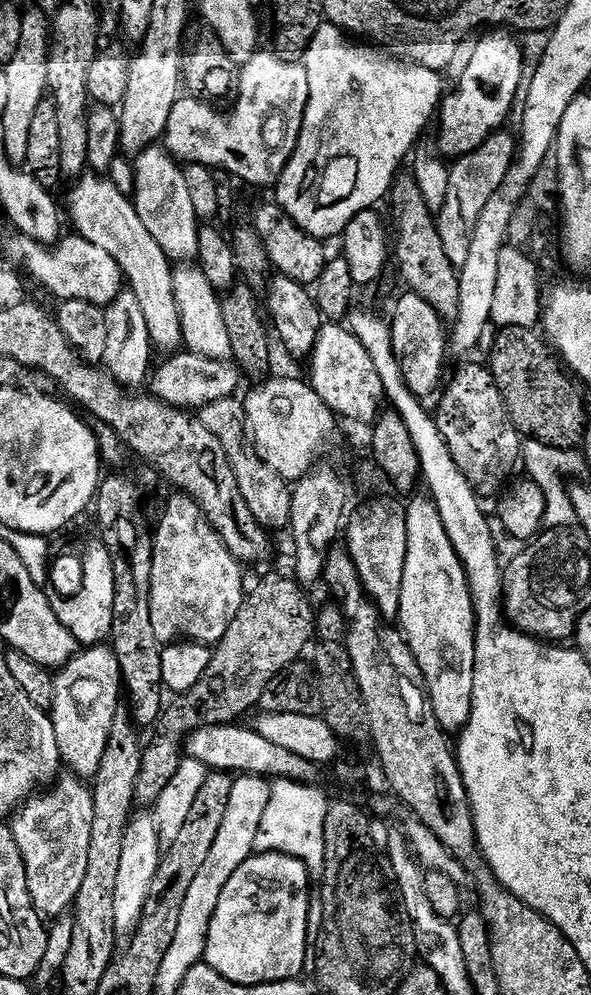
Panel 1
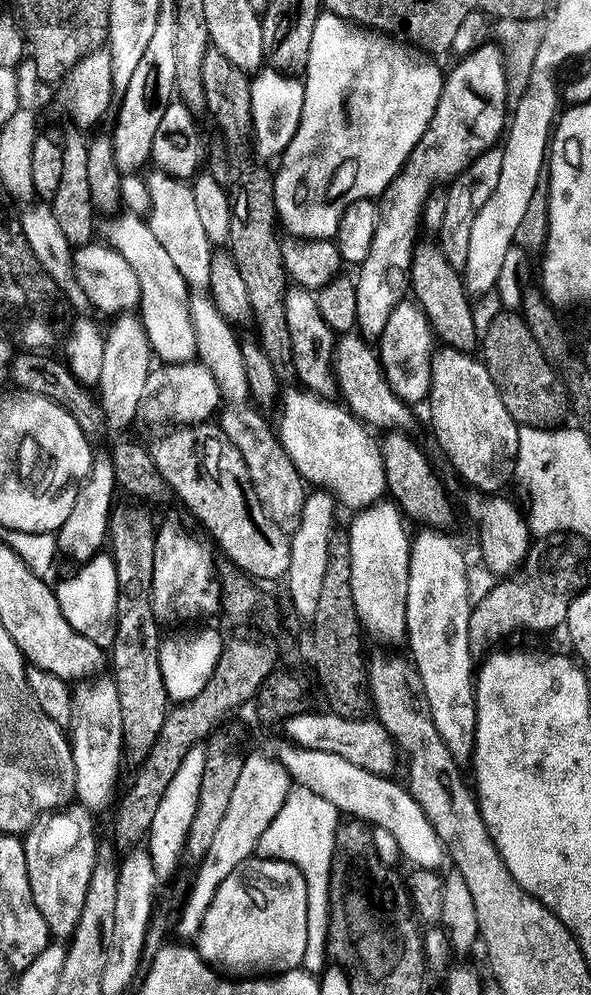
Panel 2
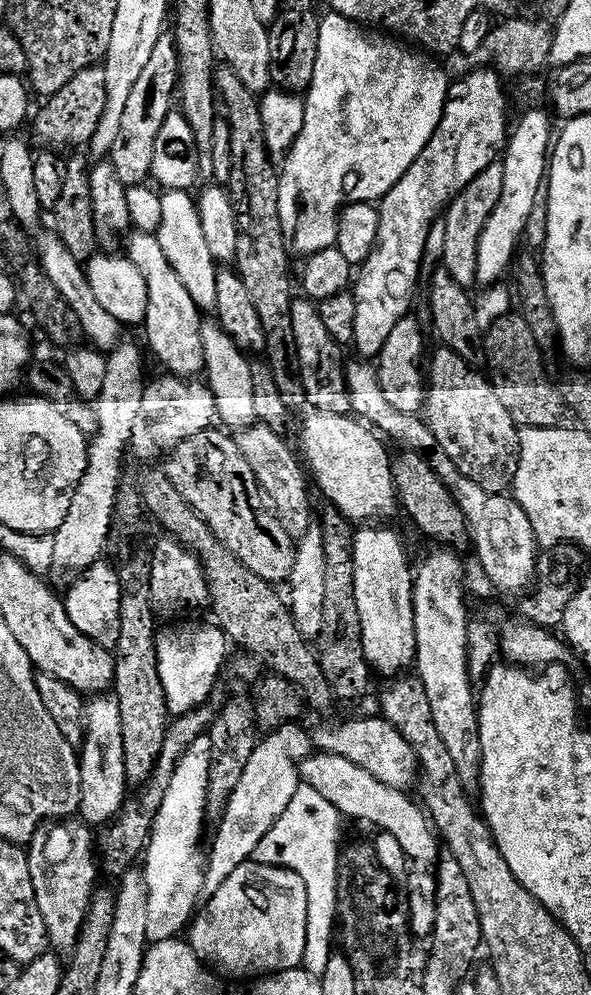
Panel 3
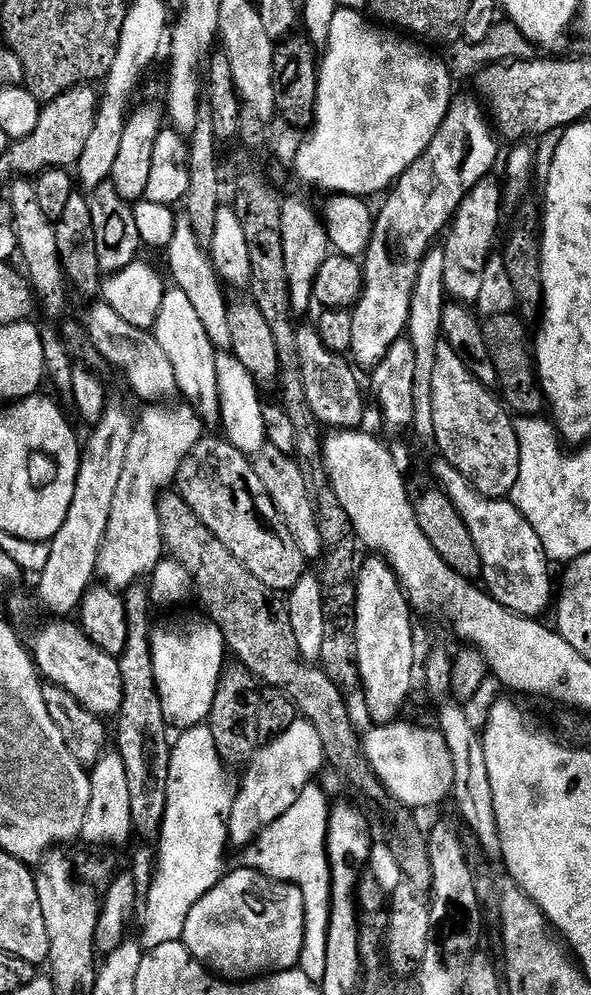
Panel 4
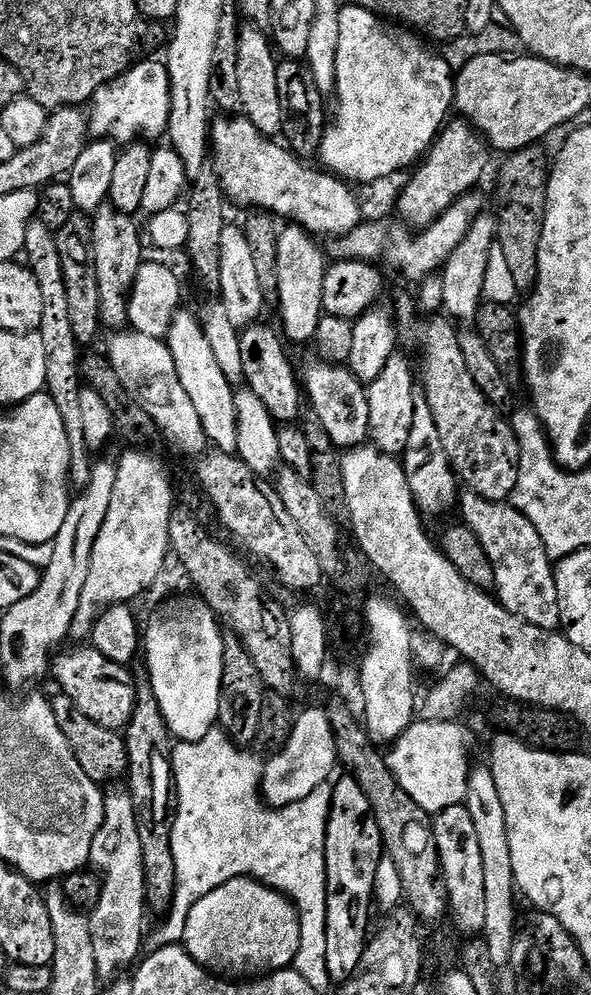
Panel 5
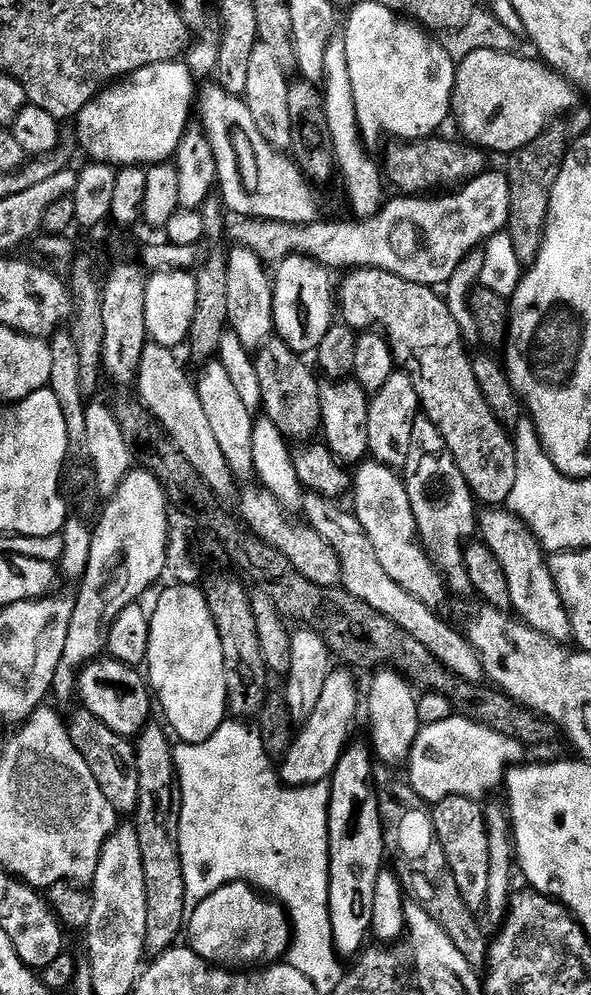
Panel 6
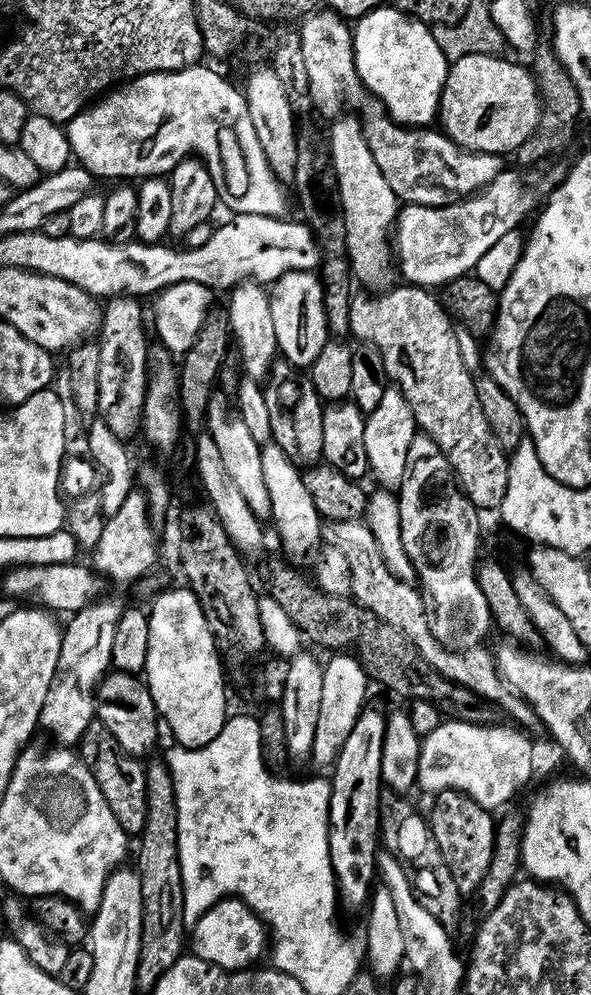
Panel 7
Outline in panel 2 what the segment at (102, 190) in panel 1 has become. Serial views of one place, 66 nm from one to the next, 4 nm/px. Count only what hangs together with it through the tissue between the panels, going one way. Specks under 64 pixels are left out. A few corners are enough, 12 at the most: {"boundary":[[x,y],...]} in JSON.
{"boundary":[[113,215],[102,236],[140,287],[155,359],[197,359],[186,278],[147,219]]}

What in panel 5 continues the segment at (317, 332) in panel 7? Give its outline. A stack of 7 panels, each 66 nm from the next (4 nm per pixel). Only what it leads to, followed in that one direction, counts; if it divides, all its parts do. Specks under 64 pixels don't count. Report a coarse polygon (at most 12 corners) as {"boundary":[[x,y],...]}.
{"boundary":[[311,232],[278,235],[282,332],[308,344],[329,261]]}

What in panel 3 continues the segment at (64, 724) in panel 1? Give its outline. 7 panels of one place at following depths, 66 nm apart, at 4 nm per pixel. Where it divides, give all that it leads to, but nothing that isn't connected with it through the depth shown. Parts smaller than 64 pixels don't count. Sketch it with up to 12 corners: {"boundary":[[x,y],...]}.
{"boundary":[[100,694],[84,710],[79,815],[111,825],[130,791],[122,710]]}

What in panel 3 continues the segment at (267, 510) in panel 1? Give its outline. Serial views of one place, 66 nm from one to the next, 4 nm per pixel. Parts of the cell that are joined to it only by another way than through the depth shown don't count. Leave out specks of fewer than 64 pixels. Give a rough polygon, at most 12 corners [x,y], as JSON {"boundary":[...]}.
{"boundary":[[259,422],[235,433],[275,523],[313,527],[301,457]]}

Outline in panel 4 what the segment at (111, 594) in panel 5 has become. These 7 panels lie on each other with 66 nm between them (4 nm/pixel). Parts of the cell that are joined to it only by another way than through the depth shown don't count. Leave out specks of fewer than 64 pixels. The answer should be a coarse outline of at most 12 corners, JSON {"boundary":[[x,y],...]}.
{"boundary":[[187,402],[145,407],[96,563],[123,590],[165,559],[158,502],[206,432]]}

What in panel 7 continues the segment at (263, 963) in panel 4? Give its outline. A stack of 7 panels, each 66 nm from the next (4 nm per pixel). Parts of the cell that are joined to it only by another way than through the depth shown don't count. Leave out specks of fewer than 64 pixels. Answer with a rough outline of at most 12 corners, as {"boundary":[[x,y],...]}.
{"boundary":[[225,898],[193,927],[193,955],[228,971],[268,950],[267,925]]}

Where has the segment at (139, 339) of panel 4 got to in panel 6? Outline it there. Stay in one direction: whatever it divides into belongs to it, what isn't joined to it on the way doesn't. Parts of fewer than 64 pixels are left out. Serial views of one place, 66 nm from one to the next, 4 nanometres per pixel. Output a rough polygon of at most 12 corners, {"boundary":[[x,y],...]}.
{"boundary":[[147,343],[135,395],[227,497],[234,477],[177,353]]}

